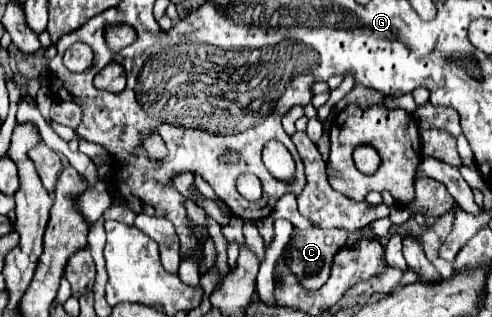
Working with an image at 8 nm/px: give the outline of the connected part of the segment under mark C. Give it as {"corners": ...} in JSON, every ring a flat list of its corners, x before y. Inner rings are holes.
{"corners":[[294,229,288,249,288,267,306,289,320,289,332,269,332,259,340,247,346,247,344,229]]}

